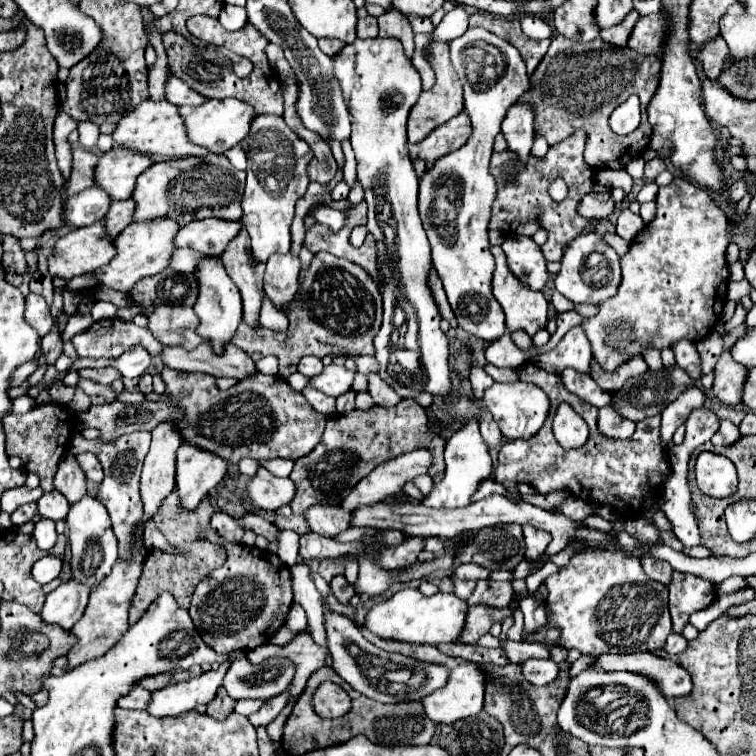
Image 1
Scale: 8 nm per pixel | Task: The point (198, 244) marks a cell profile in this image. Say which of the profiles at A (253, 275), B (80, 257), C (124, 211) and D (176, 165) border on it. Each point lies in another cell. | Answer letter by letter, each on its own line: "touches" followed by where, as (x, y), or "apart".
A: touches (231, 240)
B: apart
C: apart
D: touches (211, 216)

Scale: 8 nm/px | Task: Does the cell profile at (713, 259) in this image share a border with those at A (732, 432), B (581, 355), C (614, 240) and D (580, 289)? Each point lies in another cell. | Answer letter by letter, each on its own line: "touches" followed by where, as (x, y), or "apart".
A: apart
B: touches (588, 340)
C: touches (628, 250)
D: touches (618, 287)

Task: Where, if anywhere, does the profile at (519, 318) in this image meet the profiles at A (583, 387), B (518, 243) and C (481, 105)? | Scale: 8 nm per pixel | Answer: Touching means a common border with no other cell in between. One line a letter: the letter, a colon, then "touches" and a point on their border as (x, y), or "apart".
A: apart
B: touches (514, 275)
C: touches (492, 289)

